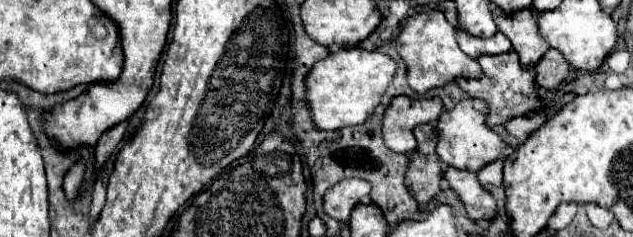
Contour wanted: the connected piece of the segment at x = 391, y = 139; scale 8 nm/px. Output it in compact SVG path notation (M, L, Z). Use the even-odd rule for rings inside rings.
M394 96L384 112L382 134L384 144L400 154L416 150L416 138L412 128L418 124L434 124L444 106L440 98L408 98Z

